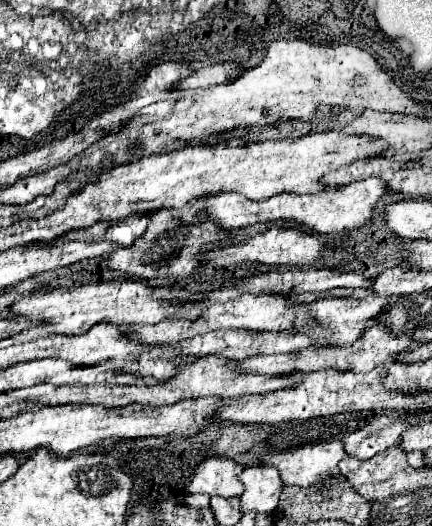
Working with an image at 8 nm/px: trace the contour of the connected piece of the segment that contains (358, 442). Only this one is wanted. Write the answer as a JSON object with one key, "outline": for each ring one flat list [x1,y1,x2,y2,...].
{"outline":[[376,416,370,424,344,438,344,450,348,456,368,460,374,454,396,446,402,440,400,436,406,428,408,424,398,416]]}

